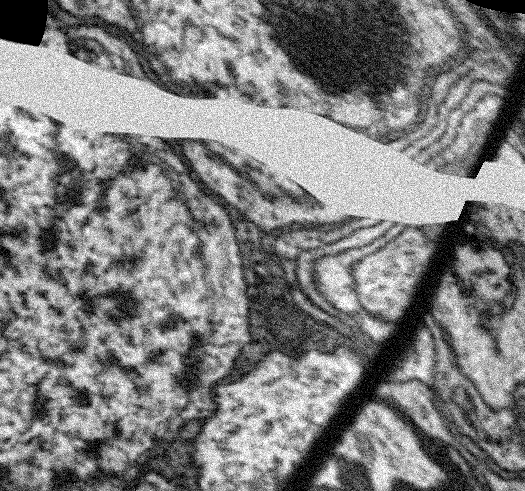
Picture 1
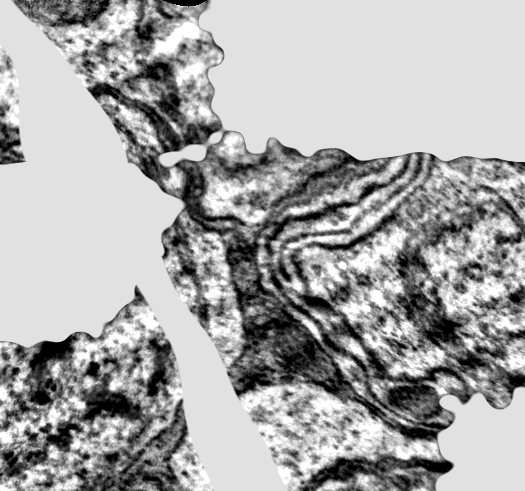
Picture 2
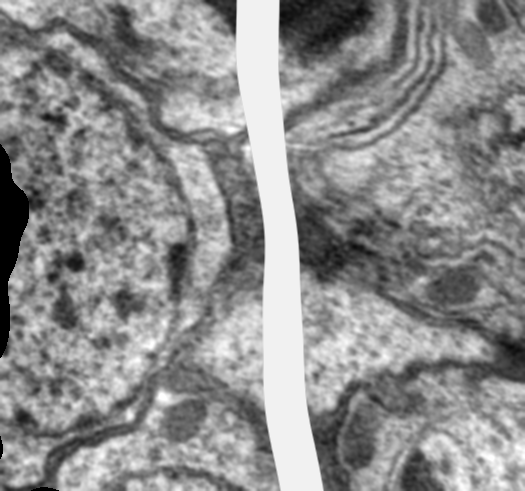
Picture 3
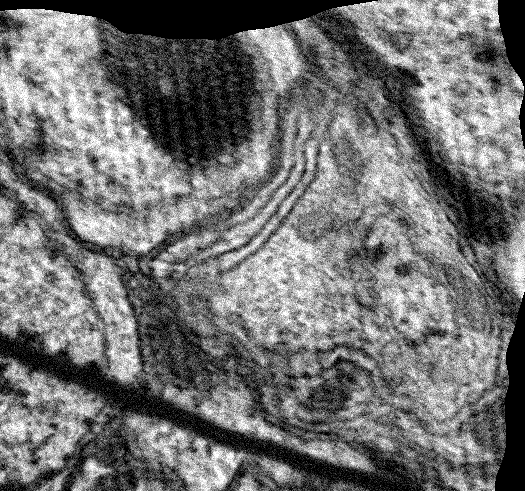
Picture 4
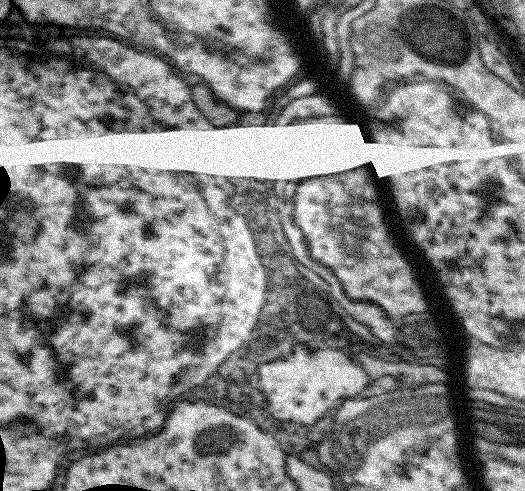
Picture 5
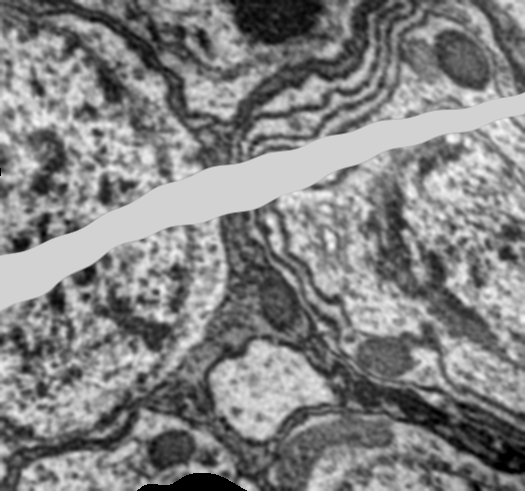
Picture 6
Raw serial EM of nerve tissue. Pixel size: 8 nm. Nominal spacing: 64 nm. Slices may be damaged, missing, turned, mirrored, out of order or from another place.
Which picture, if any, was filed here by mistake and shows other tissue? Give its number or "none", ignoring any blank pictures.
none

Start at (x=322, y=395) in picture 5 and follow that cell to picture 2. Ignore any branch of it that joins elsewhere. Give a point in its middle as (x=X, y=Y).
(x=277, y=425)

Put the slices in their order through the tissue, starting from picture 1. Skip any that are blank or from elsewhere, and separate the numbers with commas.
1, 4, 3, 2, 6, 5

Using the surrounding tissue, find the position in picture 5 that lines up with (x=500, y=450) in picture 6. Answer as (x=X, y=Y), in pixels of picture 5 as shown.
(x=498, y=425)

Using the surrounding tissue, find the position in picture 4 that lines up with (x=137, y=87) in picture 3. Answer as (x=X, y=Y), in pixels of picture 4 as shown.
(x=53, y=197)

